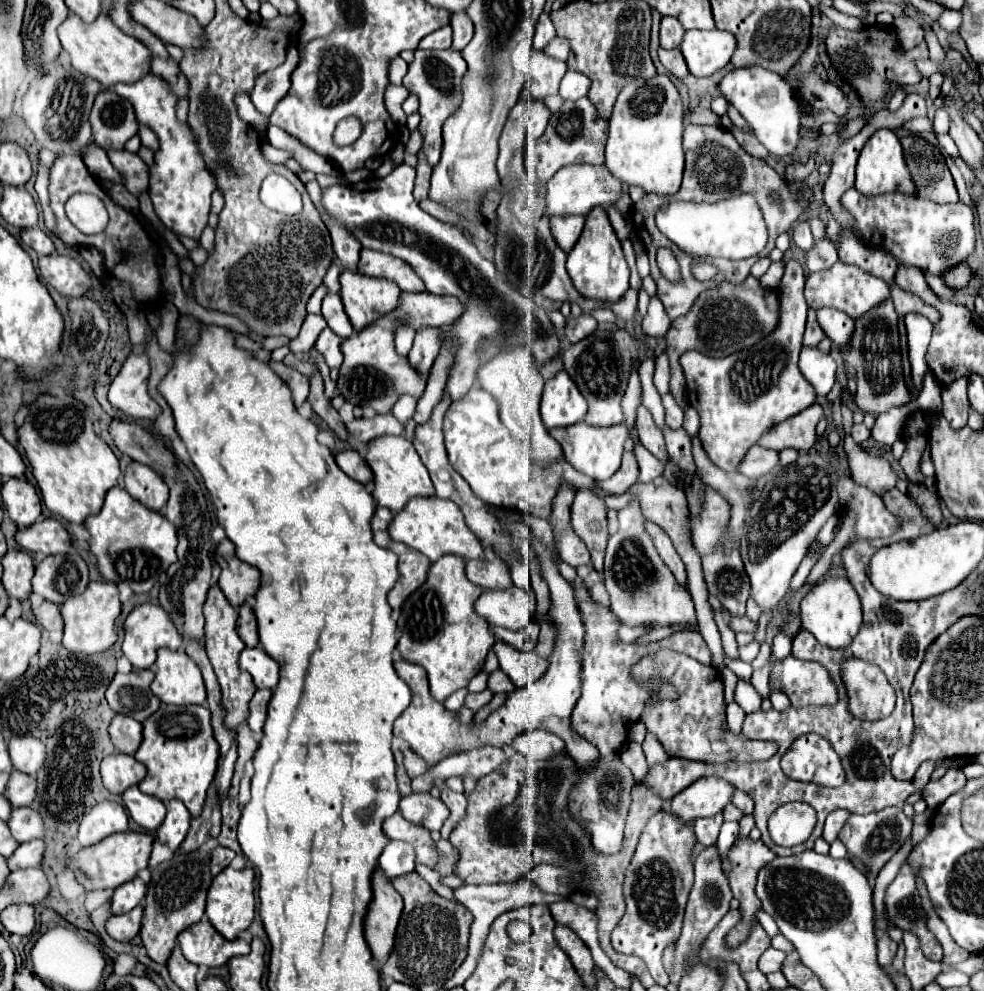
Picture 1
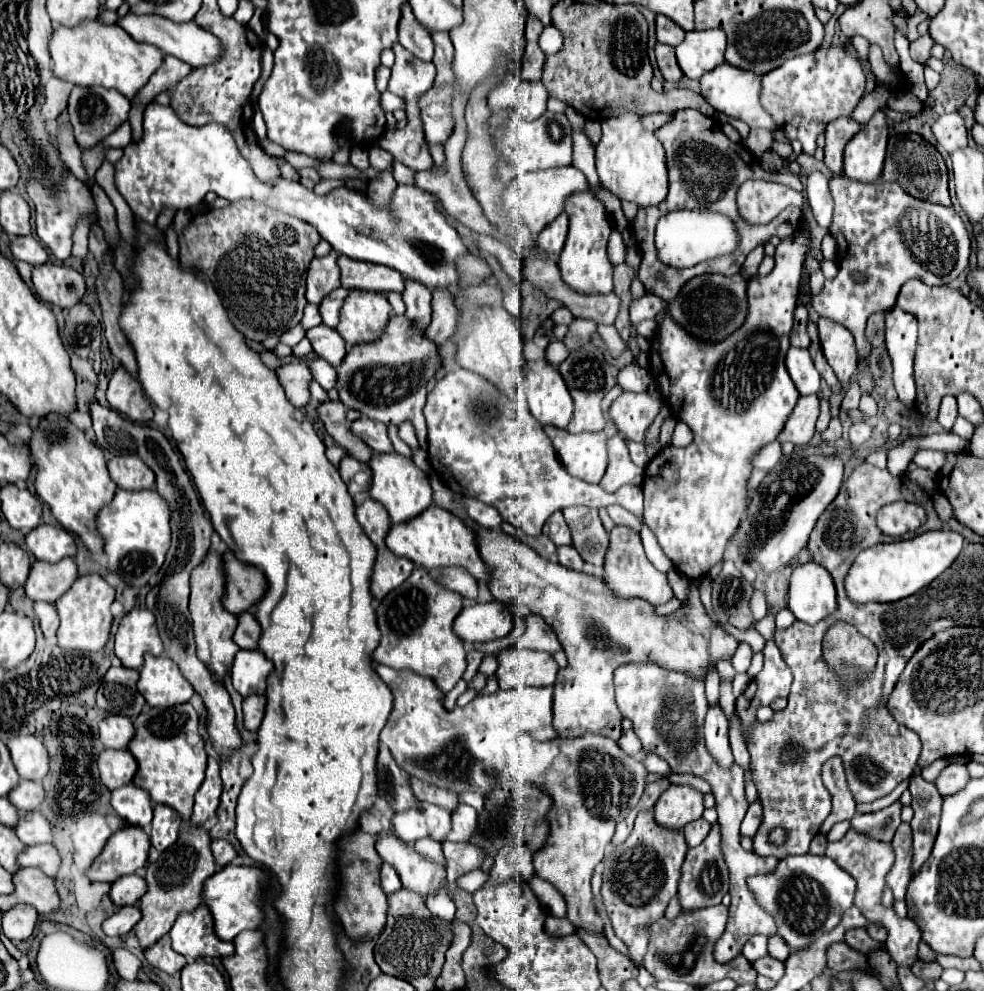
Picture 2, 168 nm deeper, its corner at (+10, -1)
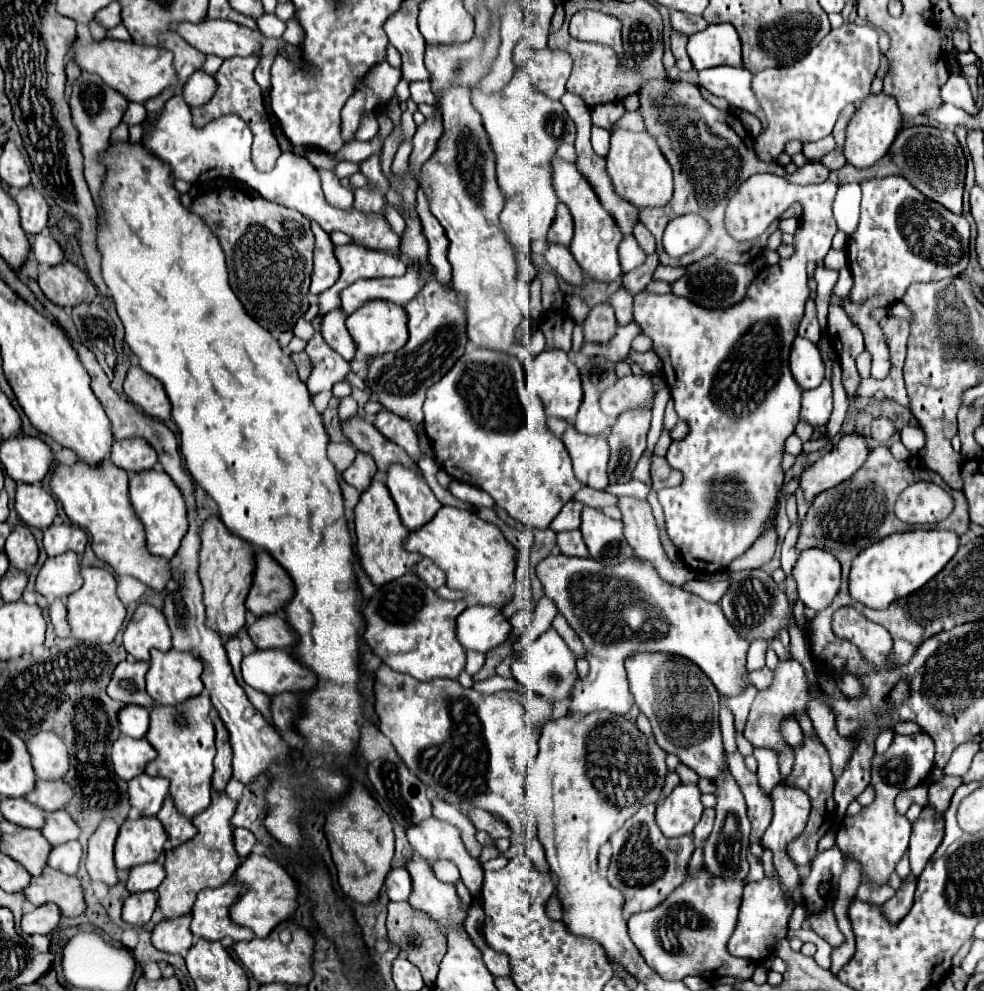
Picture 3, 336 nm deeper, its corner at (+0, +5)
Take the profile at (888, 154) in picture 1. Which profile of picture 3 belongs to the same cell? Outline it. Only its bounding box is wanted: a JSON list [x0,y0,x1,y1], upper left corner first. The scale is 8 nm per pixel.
[843,93,901,167]

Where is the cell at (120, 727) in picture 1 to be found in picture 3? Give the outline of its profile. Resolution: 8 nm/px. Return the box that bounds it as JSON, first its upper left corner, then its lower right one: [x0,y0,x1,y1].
[119,705,149,737]

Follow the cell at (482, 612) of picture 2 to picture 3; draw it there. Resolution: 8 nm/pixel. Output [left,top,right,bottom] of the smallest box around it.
[457,607,511,653]

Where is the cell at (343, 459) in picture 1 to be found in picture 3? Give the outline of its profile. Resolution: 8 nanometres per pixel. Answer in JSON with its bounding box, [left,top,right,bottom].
[341,453,377,491]

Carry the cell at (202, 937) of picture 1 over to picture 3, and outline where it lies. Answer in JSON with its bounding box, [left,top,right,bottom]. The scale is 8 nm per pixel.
[191,881,253,941]

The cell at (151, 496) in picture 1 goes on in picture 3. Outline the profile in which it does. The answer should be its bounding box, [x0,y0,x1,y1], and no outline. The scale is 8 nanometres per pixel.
[111,439,157,473]

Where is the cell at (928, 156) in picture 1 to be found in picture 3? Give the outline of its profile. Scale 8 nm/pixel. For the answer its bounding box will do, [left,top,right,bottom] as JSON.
[837,125,967,213]

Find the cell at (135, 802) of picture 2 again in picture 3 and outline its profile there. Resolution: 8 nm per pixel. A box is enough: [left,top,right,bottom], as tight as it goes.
[129,773,169,815]

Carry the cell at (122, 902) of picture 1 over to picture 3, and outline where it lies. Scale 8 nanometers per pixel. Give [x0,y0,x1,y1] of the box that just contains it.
[127,863,165,893]

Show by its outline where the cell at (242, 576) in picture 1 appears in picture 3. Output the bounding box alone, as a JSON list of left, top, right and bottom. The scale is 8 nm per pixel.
[245,551,295,615]

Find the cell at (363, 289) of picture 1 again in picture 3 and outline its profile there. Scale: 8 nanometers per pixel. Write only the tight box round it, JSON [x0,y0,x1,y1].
[347,301,409,359]

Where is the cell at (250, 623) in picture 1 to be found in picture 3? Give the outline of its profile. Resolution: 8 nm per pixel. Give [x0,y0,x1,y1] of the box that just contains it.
[249,615,297,649]

